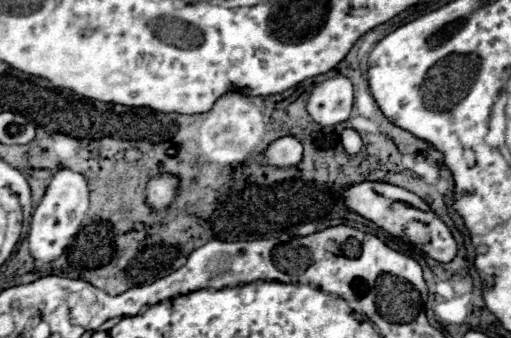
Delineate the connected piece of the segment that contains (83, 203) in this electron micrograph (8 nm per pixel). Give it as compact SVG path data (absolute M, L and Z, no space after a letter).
M60 168L58 172L54 172L38 208L32 214L30 232L28 232L28 246L32 256L42 262L48 262L60 256L64 248L70 244L70 238L80 230L86 210L88 210L86 178L80 172L74 172L68 168Z

